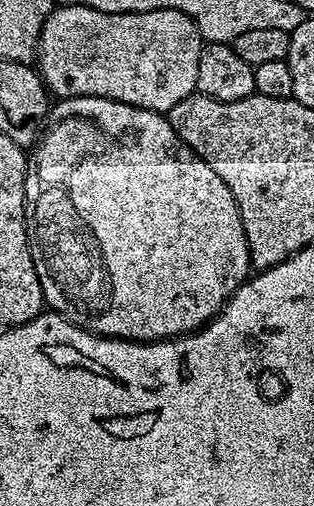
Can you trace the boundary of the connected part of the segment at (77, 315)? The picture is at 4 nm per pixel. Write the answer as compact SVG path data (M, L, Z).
M71 96L56 101L61 108L69 108L69 112L89 112L89 116L97 116L109 132L137 132L137 140L129 144L129 148L121 148L121 152L113 152L113 156L105 156L105 160L93 160L93 164L85 164L77 176L67 176L73 184L73 212L65 212L61 220L65 224L57 224L57 228L49 228L45 236L29 236L29 249L31 258L35 262L35 274L39 274L39 286L45 295L46 305L52 311L65 316L75 326L79 326L88 332L94 332L97 336L111 336L114 340L171 340L205 327L221 307L229 301L233 291L244 284L251 275L251 261L249 247L243 230L243 222L239 214L239 206L227 190L223 178L203 162L195 153L187 147L175 134L175 130L169 125L168 119L160 112L143 110L123 102L115 102L98 96Z

